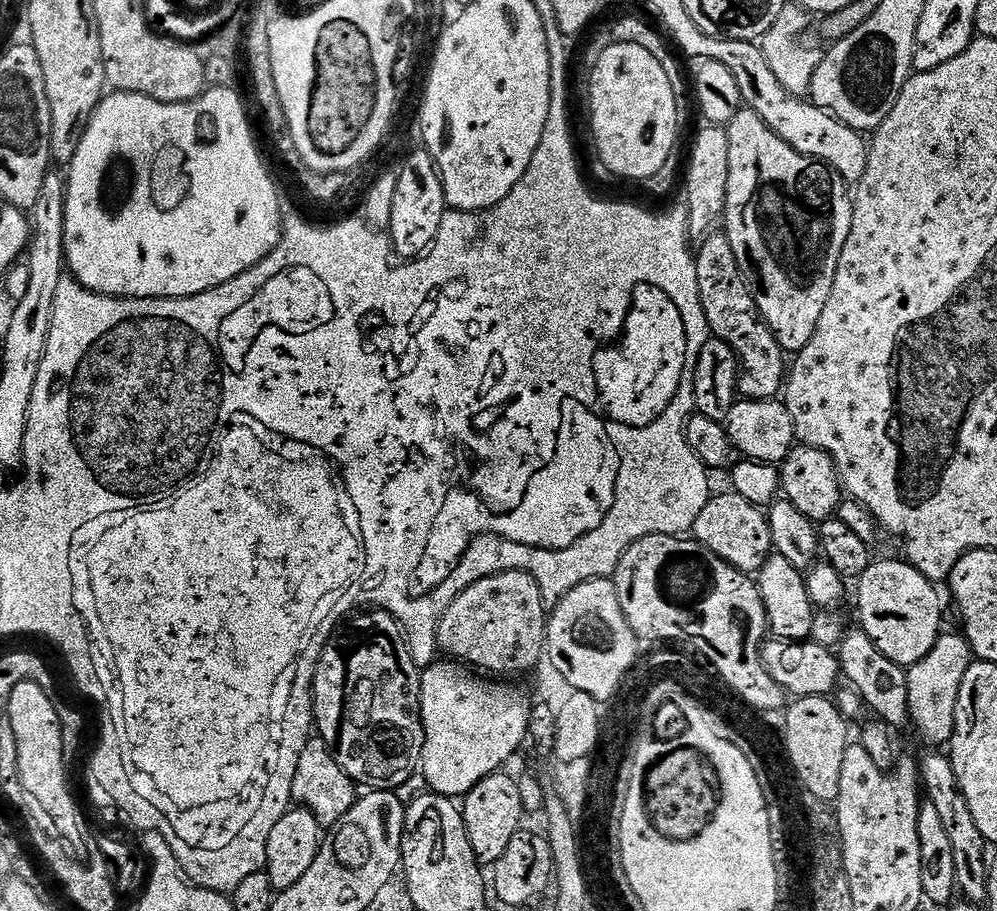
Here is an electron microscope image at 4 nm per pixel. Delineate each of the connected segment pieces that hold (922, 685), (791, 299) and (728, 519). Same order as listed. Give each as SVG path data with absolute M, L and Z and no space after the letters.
M959 631L941 634L934 642L934 650L922 658L922 662L907 669L908 712L913 725L917 724L932 740L951 741L954 730L954 714L958 706L958 690L962 690L962 678L974 662L972 647L967 636Z
M741 107L740 113L727 124L726 131L730 142L730 174L726 182L722 231L730 246L734 246L738 266L748 277L756 297L756 309L764 323L785 353L799 354L806 342L814 338L818 318L822 318L830 290L834 290L838 258L842 258L842 246L846 246L846 238L850 238L854 200L849 185L833 169L811 156L795 152L766 126L753 108Z
M725 492L725 496L713 495L712 499L706 502L706 510L698 514L694 529L695 539L740 572L759 573L760 567L774 552L765 509L759 504L752 504L736 492Z

